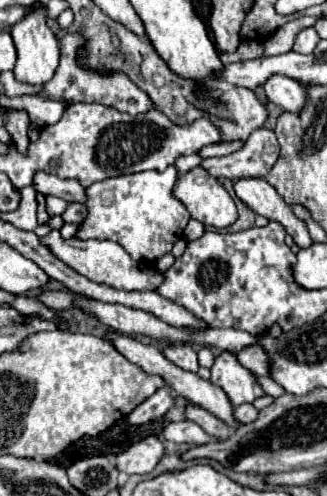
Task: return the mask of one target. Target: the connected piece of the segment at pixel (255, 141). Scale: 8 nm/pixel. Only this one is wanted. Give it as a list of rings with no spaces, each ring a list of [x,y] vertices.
[[[256,129],[256,133],[250,135],[250,139],[244,143],[240,151],[226,157],[202,159],[200,167],[218,179],[220,177],[230,177],[230,179],[264,177],[274,167],[278,153],[280,153],[280,147],[274,131]]]

